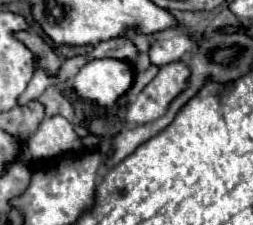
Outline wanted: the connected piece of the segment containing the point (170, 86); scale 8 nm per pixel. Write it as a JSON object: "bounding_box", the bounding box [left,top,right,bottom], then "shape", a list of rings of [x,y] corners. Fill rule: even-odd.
{"bounding_box":[123,61,189,123],"shape":[[[171,61],[159,67],[155,79],[143,87],[133,103],[127,105],[123,123],[147,123],[161,117],[167,111],[171,99],[185,89],[187,77],[189,69],[183,61]]]}

